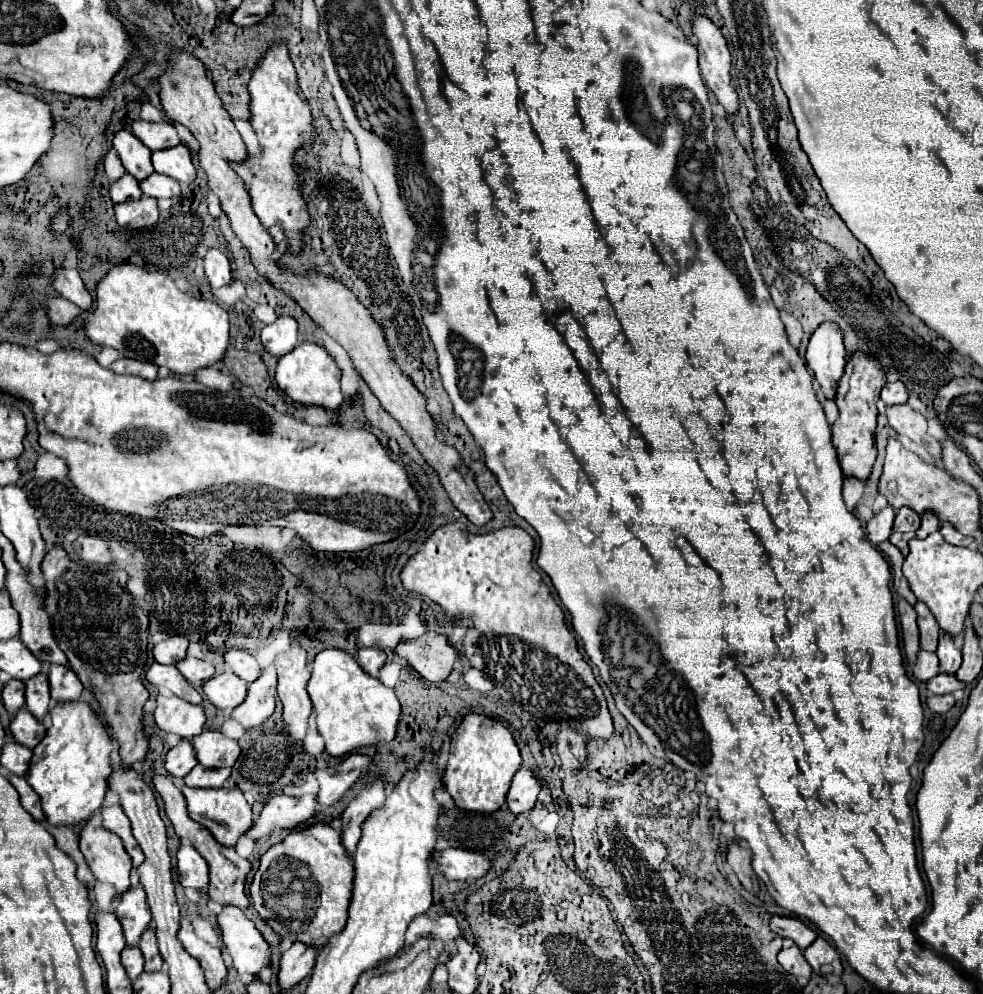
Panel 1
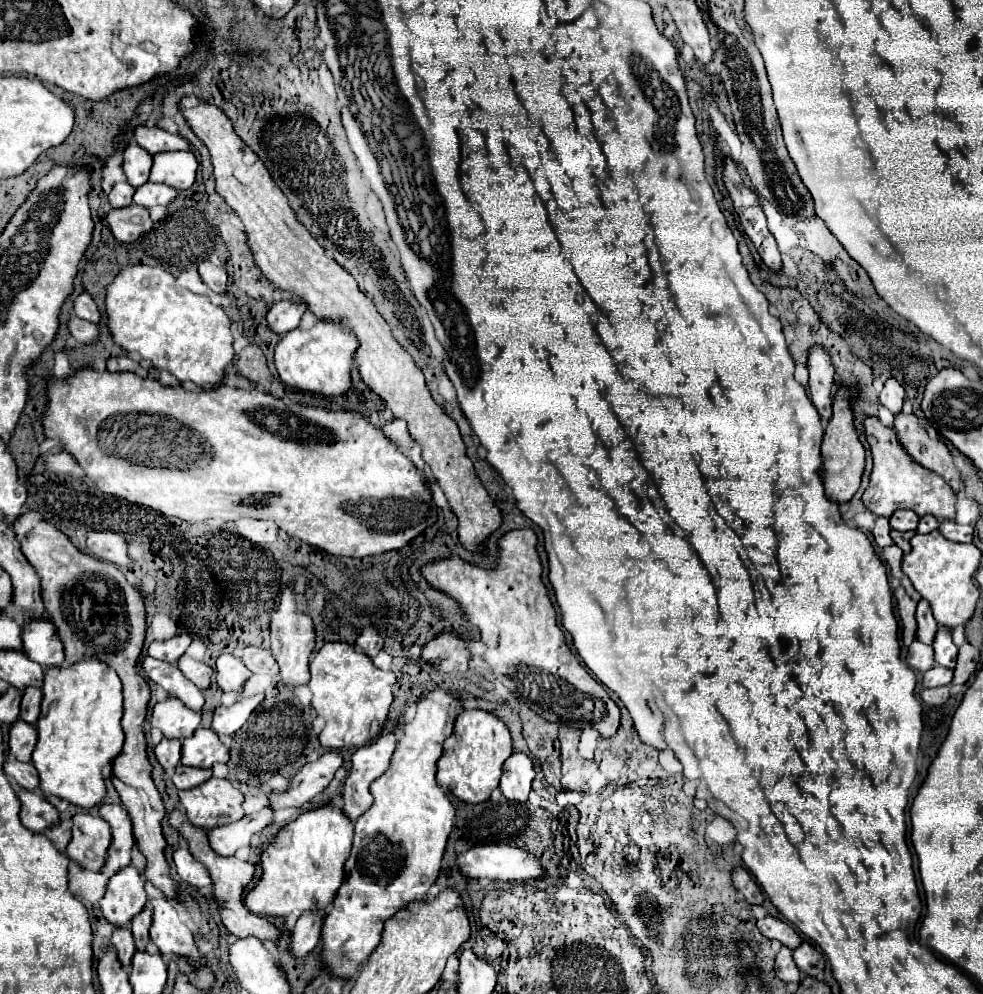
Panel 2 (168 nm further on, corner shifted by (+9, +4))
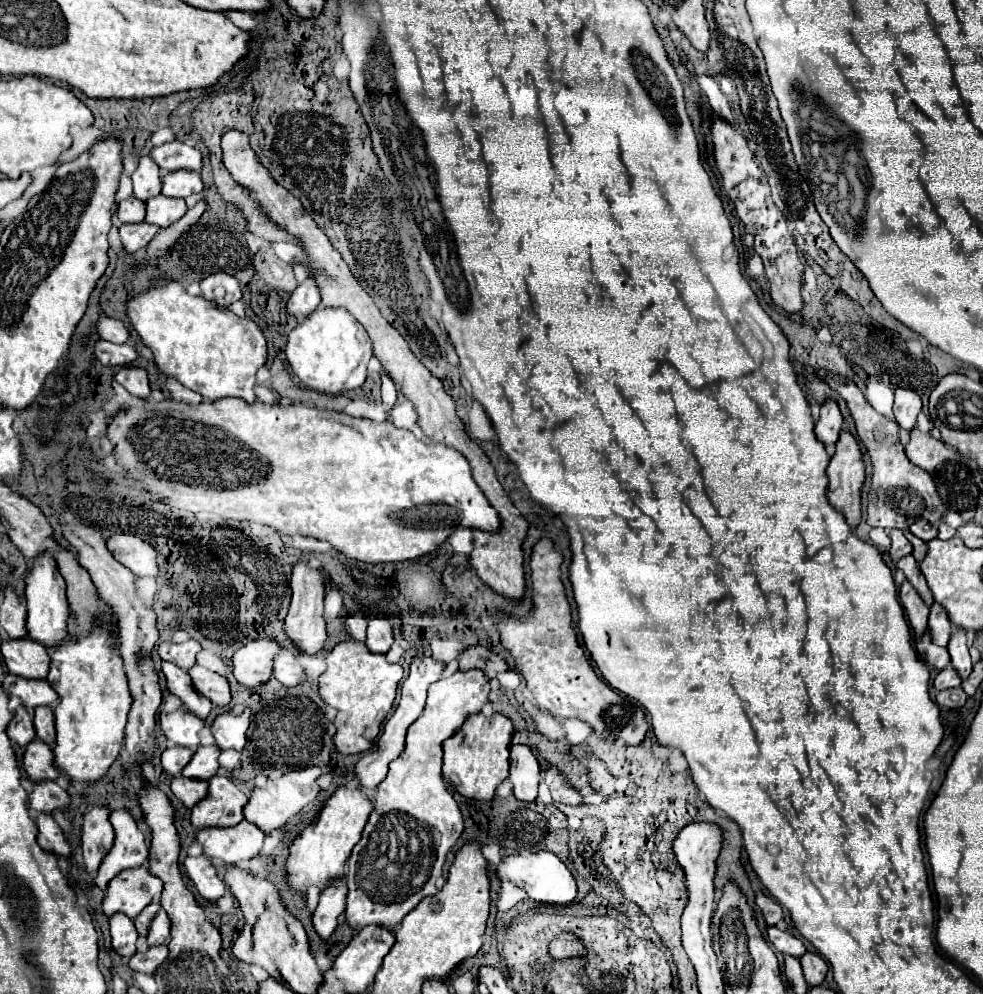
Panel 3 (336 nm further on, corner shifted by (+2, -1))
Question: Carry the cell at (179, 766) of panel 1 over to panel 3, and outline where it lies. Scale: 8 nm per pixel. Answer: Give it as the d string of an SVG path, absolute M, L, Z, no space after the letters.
M173 746L173 748L167 748L163 754L161 754L161 764L165 768L165 772L169 774L179 774L193 758L193 750L191 748L183 748L183 746Z

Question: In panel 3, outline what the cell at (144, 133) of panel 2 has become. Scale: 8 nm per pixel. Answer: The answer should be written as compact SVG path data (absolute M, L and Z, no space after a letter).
M179 140L153 148L151 158L161 168L161 174L169 174L175 170L193 170L193 172L201 170L201 152Z

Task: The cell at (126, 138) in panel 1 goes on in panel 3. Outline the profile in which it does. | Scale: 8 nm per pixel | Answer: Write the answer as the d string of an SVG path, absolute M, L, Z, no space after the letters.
M143 156L139 160L139 166L131 178L133 178L135 198L145 202L145 200L161 194L161 172L159 172L159 166L155 166L151 156Z

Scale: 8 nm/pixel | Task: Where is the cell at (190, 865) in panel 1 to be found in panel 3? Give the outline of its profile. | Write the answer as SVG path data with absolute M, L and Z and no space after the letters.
M207 856L185 858L185 870L205 900L217 902L225 894L225 882L217 876L217 870Z

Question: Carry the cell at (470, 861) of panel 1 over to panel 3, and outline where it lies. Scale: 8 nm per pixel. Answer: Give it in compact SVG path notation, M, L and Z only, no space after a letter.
M535 852L529 856L507 856L497 870L497 876L501 880L511 880L519 888L523 888L529 898L541 904L571 904L577 900L577 882L567 868L567 864L555 856L553 852Z

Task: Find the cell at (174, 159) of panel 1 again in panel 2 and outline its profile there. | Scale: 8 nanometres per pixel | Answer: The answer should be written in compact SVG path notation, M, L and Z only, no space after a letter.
M164 151L154 155L150 171L152 183L164 183L178 191L192 187L196 179L198 161L192 151Z

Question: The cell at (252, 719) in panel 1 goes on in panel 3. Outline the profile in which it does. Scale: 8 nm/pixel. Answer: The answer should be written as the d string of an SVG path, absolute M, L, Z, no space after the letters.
M245 710L241 716L233 716L231 712L223 712L215 718L211 726L211 734L215 738L215 744L221 750L233 748L233 750L243 750L245 746L245 732L249 728L249 718L251 712Z

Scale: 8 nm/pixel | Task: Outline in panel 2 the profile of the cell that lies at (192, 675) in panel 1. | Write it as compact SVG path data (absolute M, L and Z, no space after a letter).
M182 655L176 665L184 673L184 677L188 677L196 687L206 689L210 685L210 679L212 679L212 667L210 665L202 663L202 661L196 661L188 655Z

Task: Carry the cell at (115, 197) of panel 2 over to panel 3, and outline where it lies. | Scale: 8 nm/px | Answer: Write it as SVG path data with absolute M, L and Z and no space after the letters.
M131 196L127 200L121 200L117 204L117 218L123 224L143 222L143 218L145 218L145 202L139 202L135 196Z

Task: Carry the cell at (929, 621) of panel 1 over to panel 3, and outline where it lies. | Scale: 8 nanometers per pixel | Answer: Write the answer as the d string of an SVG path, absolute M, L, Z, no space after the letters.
M937 602L931 606L929 630L931 630L931 636L935 638L935 644L947 646L949 636L951 636L951 622L949 622L947 610L941 604L937 604Z

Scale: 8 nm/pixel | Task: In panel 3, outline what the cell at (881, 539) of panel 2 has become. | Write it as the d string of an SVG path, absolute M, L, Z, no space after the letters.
M891 530L889 536L891 536L891 552L889 554L891 554L893 562L897 562L903 556L907 556L907 554L913 552L913 546L909 544L909 540L903 536L901 530Z

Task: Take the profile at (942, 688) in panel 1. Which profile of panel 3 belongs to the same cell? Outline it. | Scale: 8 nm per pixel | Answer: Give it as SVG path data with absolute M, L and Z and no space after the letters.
M949 664L949 666L945 666L939 674L937 674L937 678L935 678L935 688L937 690L945 690L945 688L955 688L955 686L961 686L961 678L959 678L959 674L957 674L957 670Z

